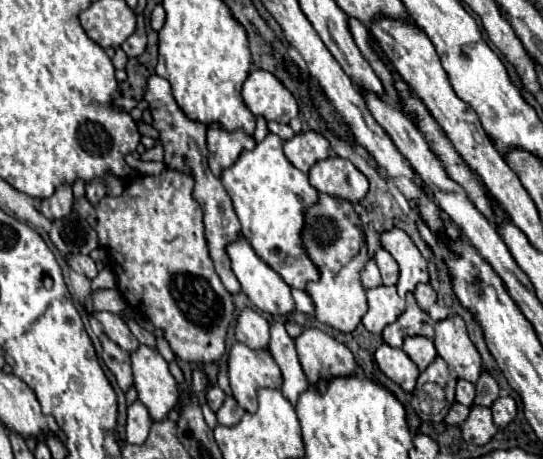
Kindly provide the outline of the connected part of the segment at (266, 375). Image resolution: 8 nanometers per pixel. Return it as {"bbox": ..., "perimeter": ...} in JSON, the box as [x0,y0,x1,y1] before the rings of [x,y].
{"bbox":[229,342,281,414],"perimeter":[[[237,342],[229,352],[229,380],[237,404],[253,414],[261,388],[281,388],[281,370],[269,350],[251,350]]]}

